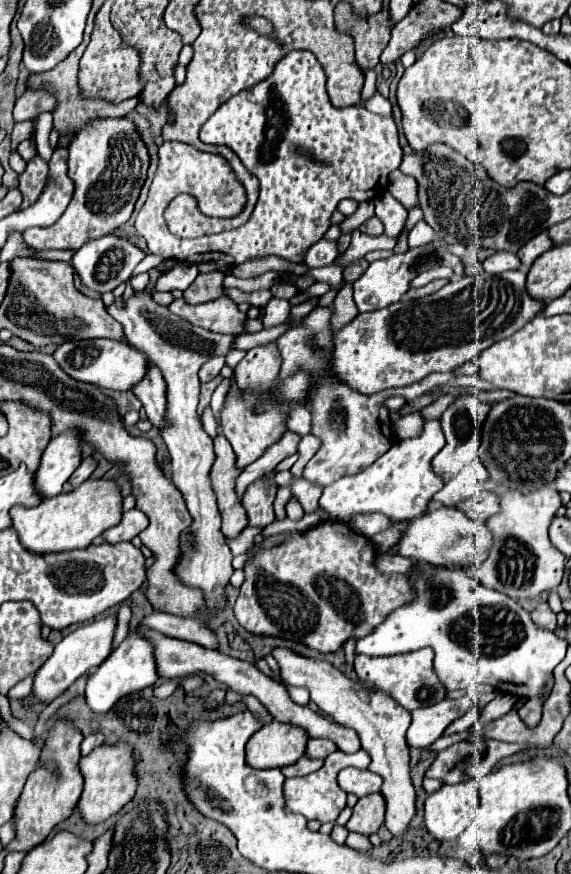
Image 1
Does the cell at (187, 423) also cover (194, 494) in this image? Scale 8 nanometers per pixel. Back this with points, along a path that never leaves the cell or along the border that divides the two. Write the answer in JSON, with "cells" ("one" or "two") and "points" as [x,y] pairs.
{"cells":"one","points":[[184,458]]}

